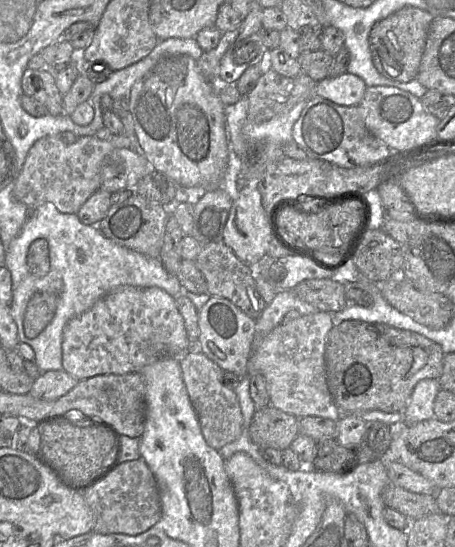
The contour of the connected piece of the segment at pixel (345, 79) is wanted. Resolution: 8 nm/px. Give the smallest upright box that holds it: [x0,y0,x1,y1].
[315,72,366,106]

